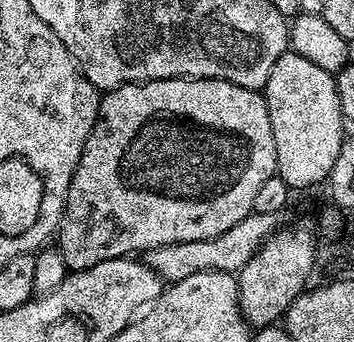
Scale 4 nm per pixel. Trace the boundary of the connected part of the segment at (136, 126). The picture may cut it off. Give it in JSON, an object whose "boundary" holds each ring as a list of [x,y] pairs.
{"boundary":[[[158,79],[157,81],[149,81],[148,83],[126,83],[120,87],[113,88],[112,91],[106,92],[99,100],[99,119],[95,122],[95,128],[89,133],[89,137],[85,141],[85,149],[81,153],[81,161],[77,161],[77,169],[73,173],[73,181],[69,185],[69,197],[63,210],[63,222],[59,224],[59,230],[57,232],[57,246],[61,257],[65,257],[65,265],[68,272],[84,271],[93,265],[101,265],[101,261],[131,257],[139,253],[135,251],[146,253],[157,249],[161,245],[177,245],[181,241],[205,241],[206,239],[212,239],[221,233],[225,233],[225,229],[233,229],[233,225],[237,225],[237,221],[245,221],[245,217],[254,212],[255,206],[253,205],[253,201],[261,189],[261,184],[264,181],[269,181],[269,177],[276,175],[276,165],[277,149],[273,145],[273,125],[269,125],[269,109],[267,108],[266,98],[258,91],[238,87],[224,79]]]}

